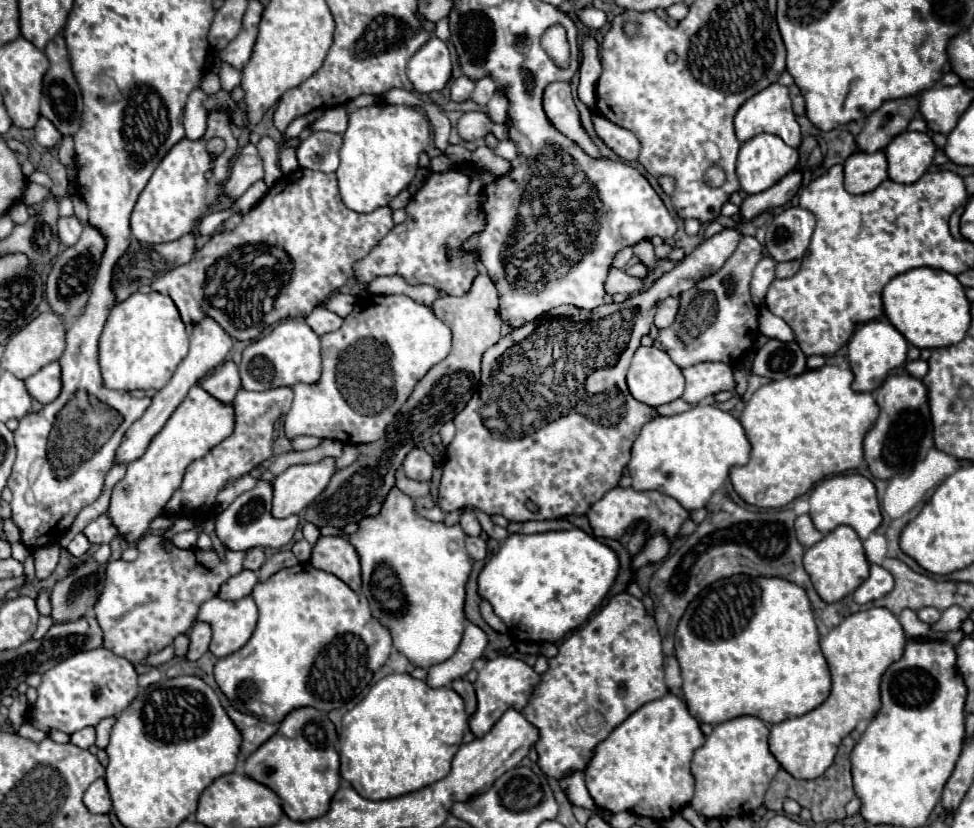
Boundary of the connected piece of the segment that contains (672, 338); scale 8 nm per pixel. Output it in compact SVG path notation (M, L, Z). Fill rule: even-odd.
M745 235L735 253L725 261L725 265L717 273L697 281L695 287L679 295L679 313L675 323L669 329L661 329L655 341L655 345L665 349L665 353L675 361L675 365L689 367L699 361L721 361L733 365L755 343L753 335L757 333L759 311L751 301L749 281L759 259L761 259L759 241L755 237ZM727 275L733 275L737 285L733 297L727 297L721 285L721 281Z

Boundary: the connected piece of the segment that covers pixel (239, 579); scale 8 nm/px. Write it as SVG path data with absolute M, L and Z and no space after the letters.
M243 569L239 575L233 575L231 579L227 579L221 589L219 589L219 597L225 601L237 601L243 599L251 593L251 589L257 583L257 573L255 571L247 571Z

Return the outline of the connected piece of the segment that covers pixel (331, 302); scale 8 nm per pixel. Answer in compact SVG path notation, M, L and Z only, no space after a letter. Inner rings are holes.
M333 293L325 303L325 307L339 317L347 317L351 313L353 305L355 305L355 297L353 295L343 295L343 293Z

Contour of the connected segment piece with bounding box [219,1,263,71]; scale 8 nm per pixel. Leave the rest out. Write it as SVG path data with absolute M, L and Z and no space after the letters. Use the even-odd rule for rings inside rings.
M249 1L249 7L247 7L247 13L243 17L243 27L241 27L239 35L223 51L219 51L221 61L229 63L237 71L243 71L243 67L251 59L253 45L257 39L257 23L261 21L261 13L263 13L263 3Z

